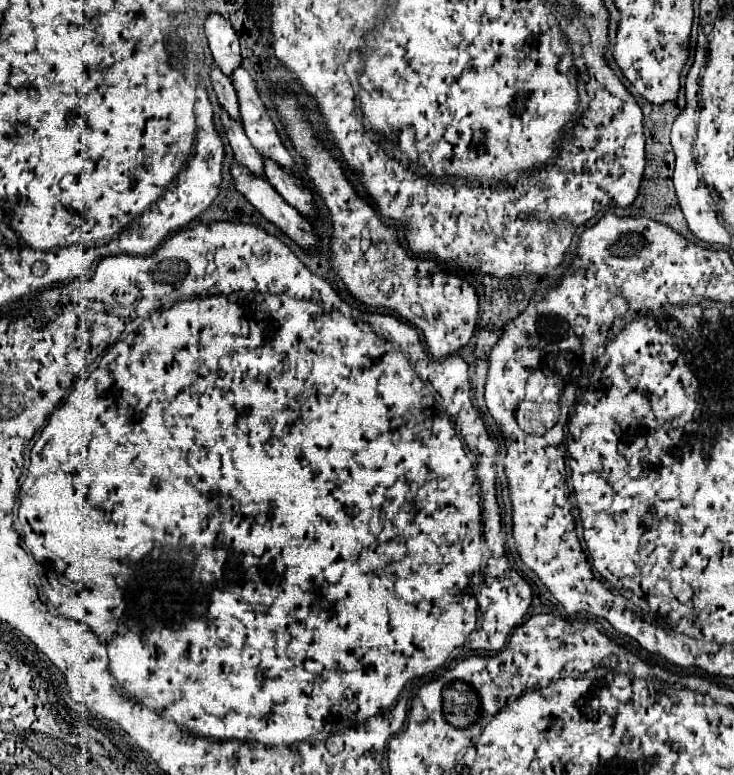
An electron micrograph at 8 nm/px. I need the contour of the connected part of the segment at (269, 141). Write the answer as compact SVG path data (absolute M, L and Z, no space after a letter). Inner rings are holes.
M238 67L238 71L234 71L230 79L232 79L232 85L236 87L236 95L238 95L240 123L244 127L248 139L256 147L256 151L264 157L274 159L278 165L296 171L294 159L282 145L272 119L270 119L264 103L258 97L258 91L254 87L250 73L246 69Z

